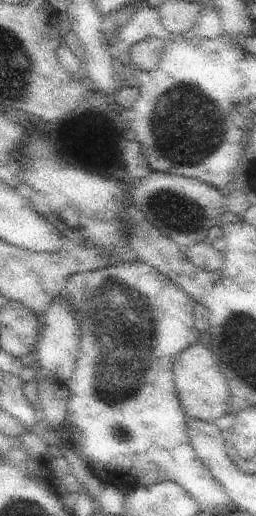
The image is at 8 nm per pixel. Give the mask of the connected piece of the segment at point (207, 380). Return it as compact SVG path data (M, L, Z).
M198 342L186 348L173 364L173 375L176 392L186 416L215 423L230 412L232 394L224 372L220 370L212 348Z

